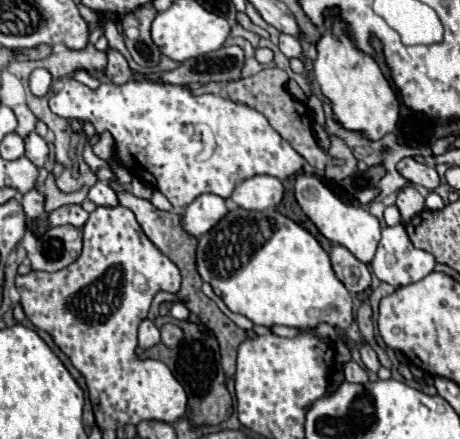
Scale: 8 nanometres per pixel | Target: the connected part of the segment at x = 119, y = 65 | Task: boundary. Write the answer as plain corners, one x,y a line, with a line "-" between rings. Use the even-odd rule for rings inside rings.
109,48
107,50
107,68
105,68
105,76
113,82
113,84
125,84
131,80
131,70
127,66
127,60
123,58
123,54
119,54
117,50

